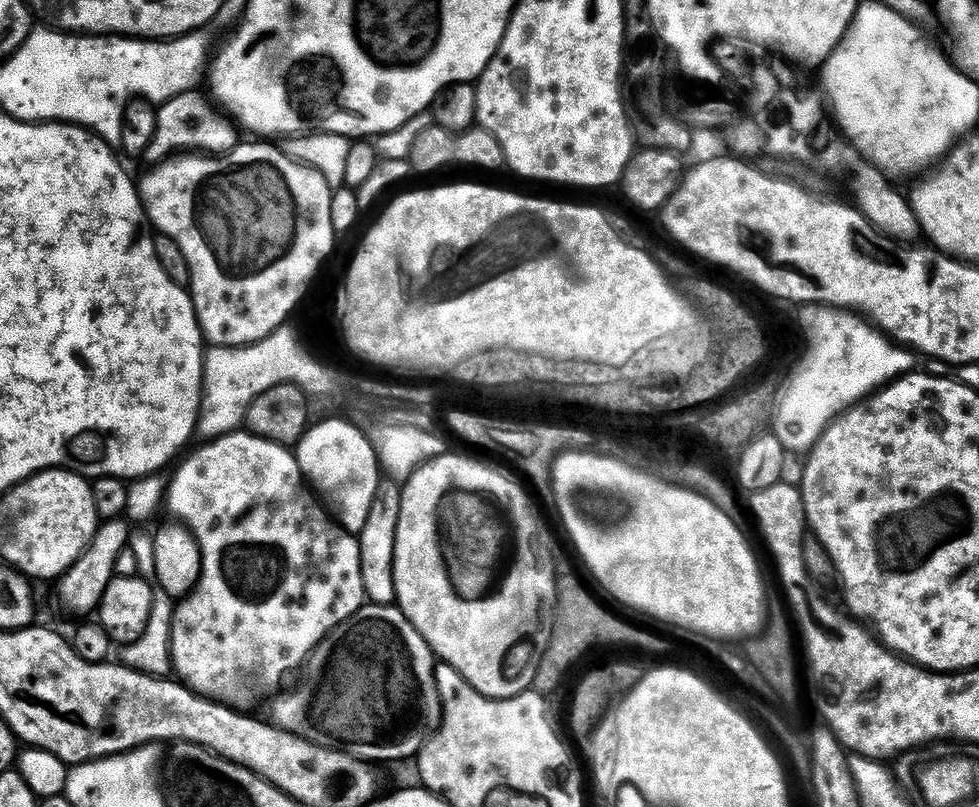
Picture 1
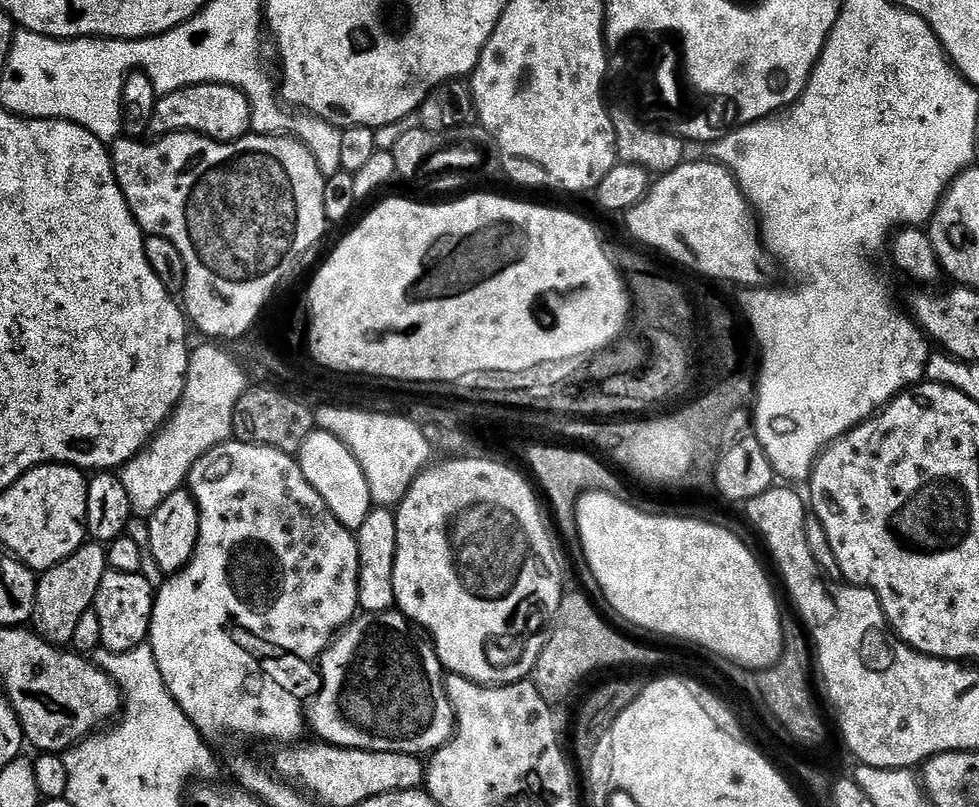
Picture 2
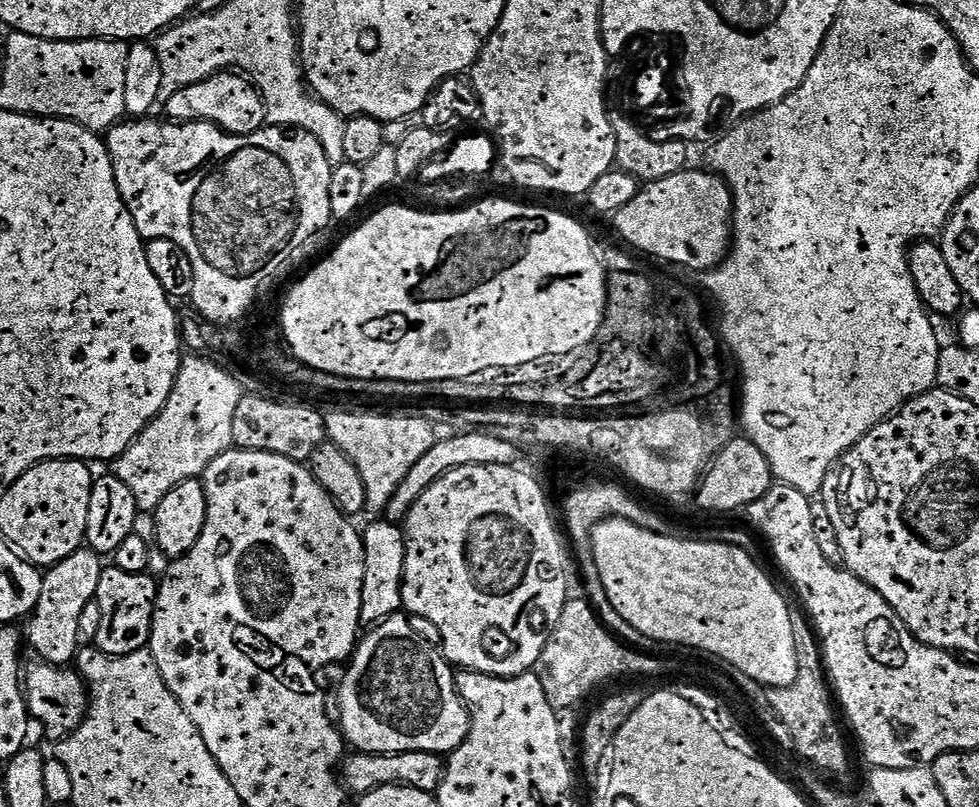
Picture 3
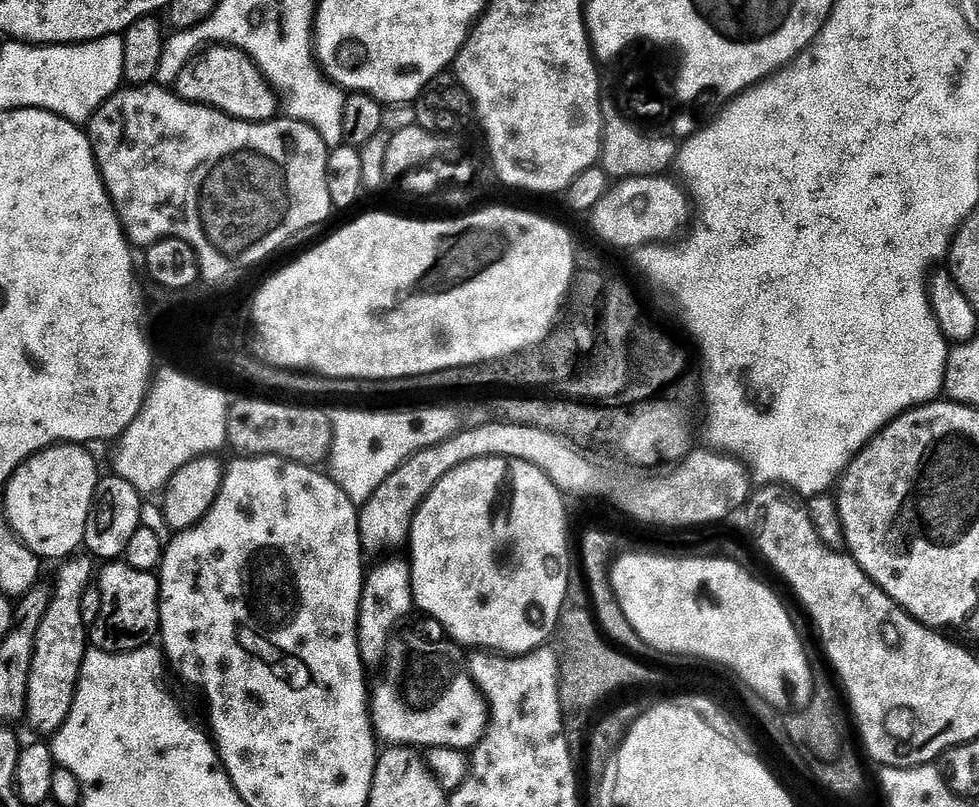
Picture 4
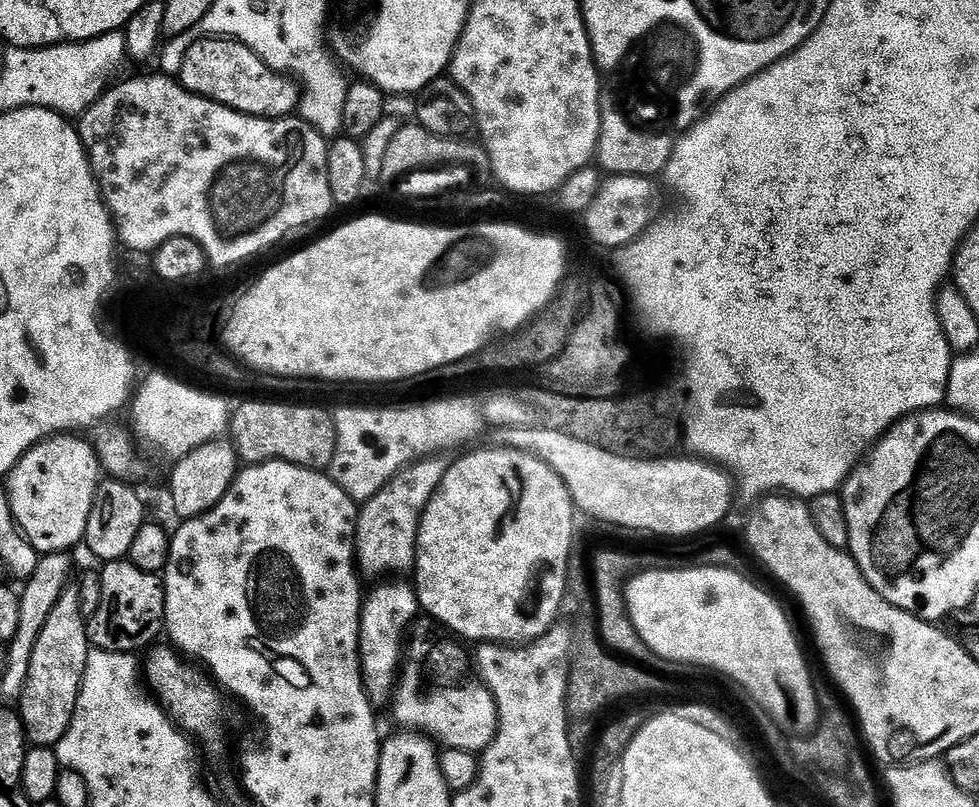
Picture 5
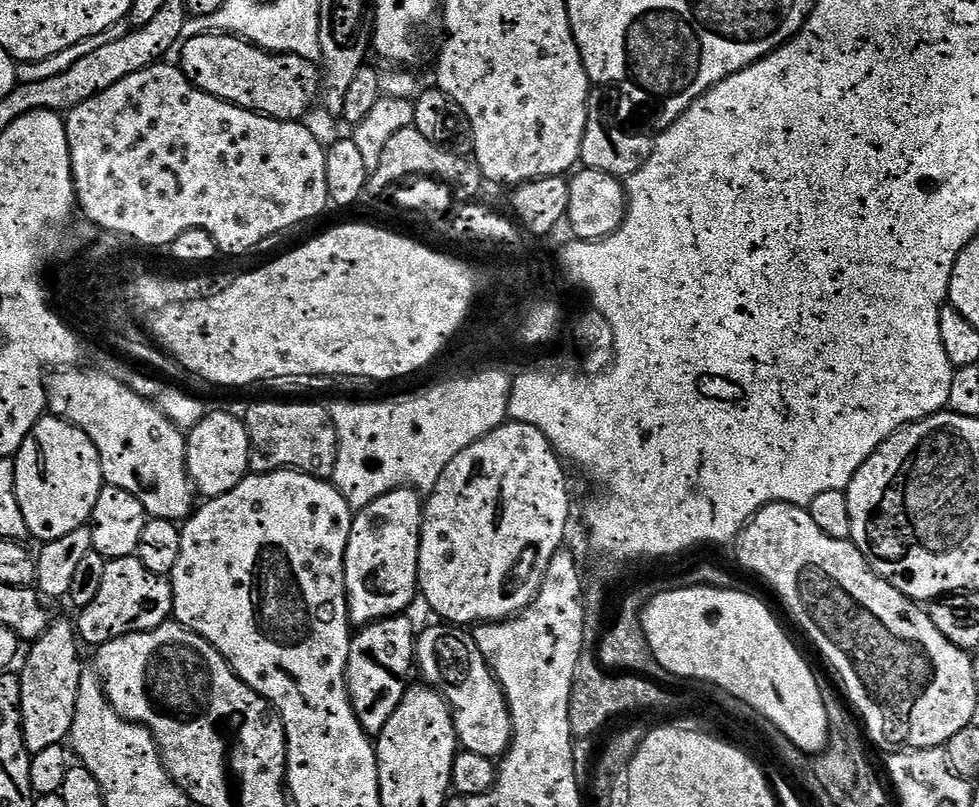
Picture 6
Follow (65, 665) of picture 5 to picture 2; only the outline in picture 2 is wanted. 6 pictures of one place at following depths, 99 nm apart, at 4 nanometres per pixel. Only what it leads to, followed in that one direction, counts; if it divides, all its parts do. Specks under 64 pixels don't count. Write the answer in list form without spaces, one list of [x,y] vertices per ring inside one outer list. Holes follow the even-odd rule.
[[[86,542],[77,552],[70,554],[70,558],[43,573],[36,586],[36,605],[31,618],[36,635],[43,636],[50,644],[71,645],[82,614],[93,611],[98,588],[108,571],[107,547],[99,542]]]

